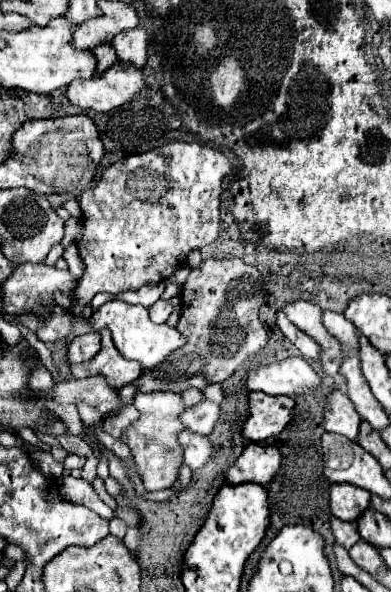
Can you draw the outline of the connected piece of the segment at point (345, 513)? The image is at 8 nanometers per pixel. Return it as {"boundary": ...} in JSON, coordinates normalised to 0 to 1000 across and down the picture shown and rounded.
{"boundary":[[[905,819],[844,823],[844,863],[875,880],[916,880],[916,873],[946,856],[946,833]]]}

